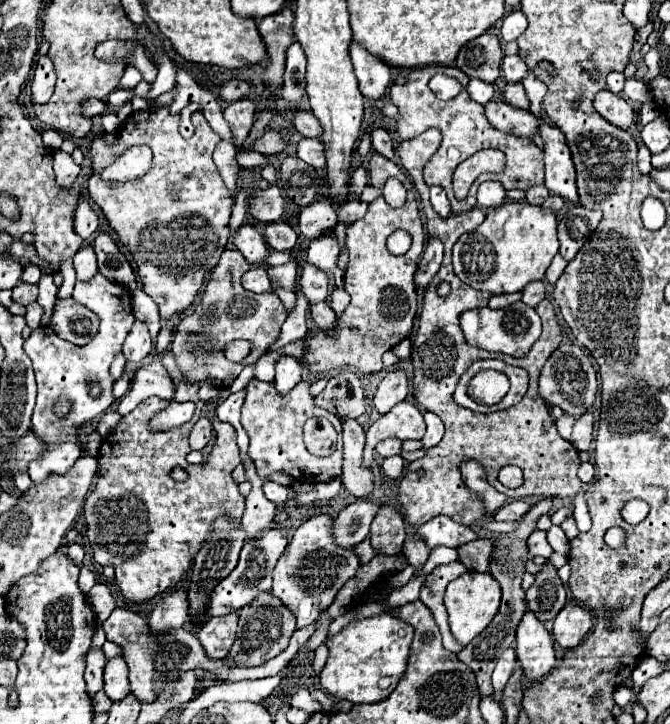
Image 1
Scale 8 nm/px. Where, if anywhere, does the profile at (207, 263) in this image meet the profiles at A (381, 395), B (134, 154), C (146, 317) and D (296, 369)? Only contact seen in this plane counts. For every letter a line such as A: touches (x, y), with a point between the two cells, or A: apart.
A: apart
B: touches (138, 178)
C: touches (155, 303)
D: apart

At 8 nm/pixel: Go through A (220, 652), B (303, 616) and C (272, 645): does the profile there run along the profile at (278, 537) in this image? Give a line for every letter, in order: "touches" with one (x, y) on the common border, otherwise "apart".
A: touches (222, 615)
B: touches (275, 565)
C: touches (253, 599)

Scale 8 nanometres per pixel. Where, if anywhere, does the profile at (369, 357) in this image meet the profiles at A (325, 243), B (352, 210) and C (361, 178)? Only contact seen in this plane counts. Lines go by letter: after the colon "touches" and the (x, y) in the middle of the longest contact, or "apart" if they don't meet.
A: touches (343, 279)
B: touches (361, 217)
C: touches (367, 173)

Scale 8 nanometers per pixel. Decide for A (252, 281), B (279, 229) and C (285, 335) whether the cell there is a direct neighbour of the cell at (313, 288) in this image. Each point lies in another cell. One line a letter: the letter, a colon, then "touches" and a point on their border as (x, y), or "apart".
A: apart
B: apart
C: touches (304, 294)

